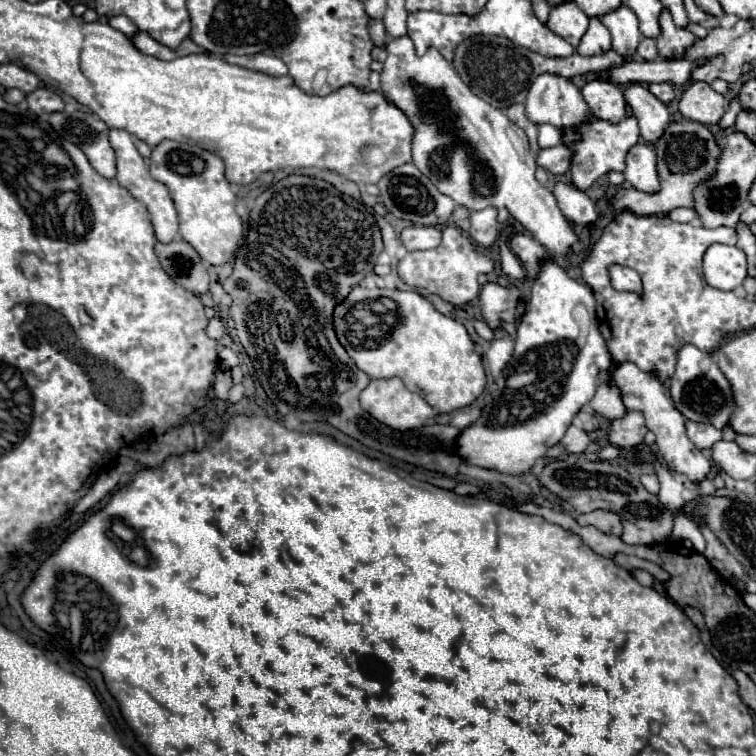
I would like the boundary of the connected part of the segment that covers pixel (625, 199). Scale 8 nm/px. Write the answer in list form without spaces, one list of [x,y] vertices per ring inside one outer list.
[[[683,119],[681,123],[671,123],[667,127],[665,135],[655,145],[655,151],[657,151],[657,171],[659,171],[659,179],[661,179],[661,191],[655,195],[647,195],[633,187],[619,189],[609,201],[611,209],[631,211],[635,215],[647,217],[647,215],[663,215],[677,207],[691,207],[691,203],[693,203],[691,187],[695,187],[695,183],[707,179],[707,175],[711,175],[711,171],[715,171],[715,163],[719,159],[721,147],[719,147],[717,139],[713,137],[713,133],[709,131],[709,127]]]

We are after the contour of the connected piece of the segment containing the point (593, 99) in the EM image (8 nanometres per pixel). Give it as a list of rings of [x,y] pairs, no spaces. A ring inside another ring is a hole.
[[[597,79],[591,83],[585,83],[581,89],[581,95],[585,103],[589,105],[591,113],[605,121],[619,121],[625,117],[625,99],[623,89],[607,79]]]

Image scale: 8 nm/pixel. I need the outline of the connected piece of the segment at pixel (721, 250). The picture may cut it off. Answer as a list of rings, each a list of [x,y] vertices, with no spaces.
[[[713,243],[703,257],[705,281],[723,291],[733,291],[747,277],[747,263],[743,251],[731,245]]]

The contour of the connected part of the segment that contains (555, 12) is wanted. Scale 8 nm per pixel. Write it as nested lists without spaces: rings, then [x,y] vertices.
[[[575,1],[561,3],[559,7],[553,7],[549,21],[547,21],[547,27],[555,35],[563,37],[573,47],[579,45],[581,37],[587,31],[587,25],[589,25],[589,17],[583,15],[583,11],[579,11]]]

